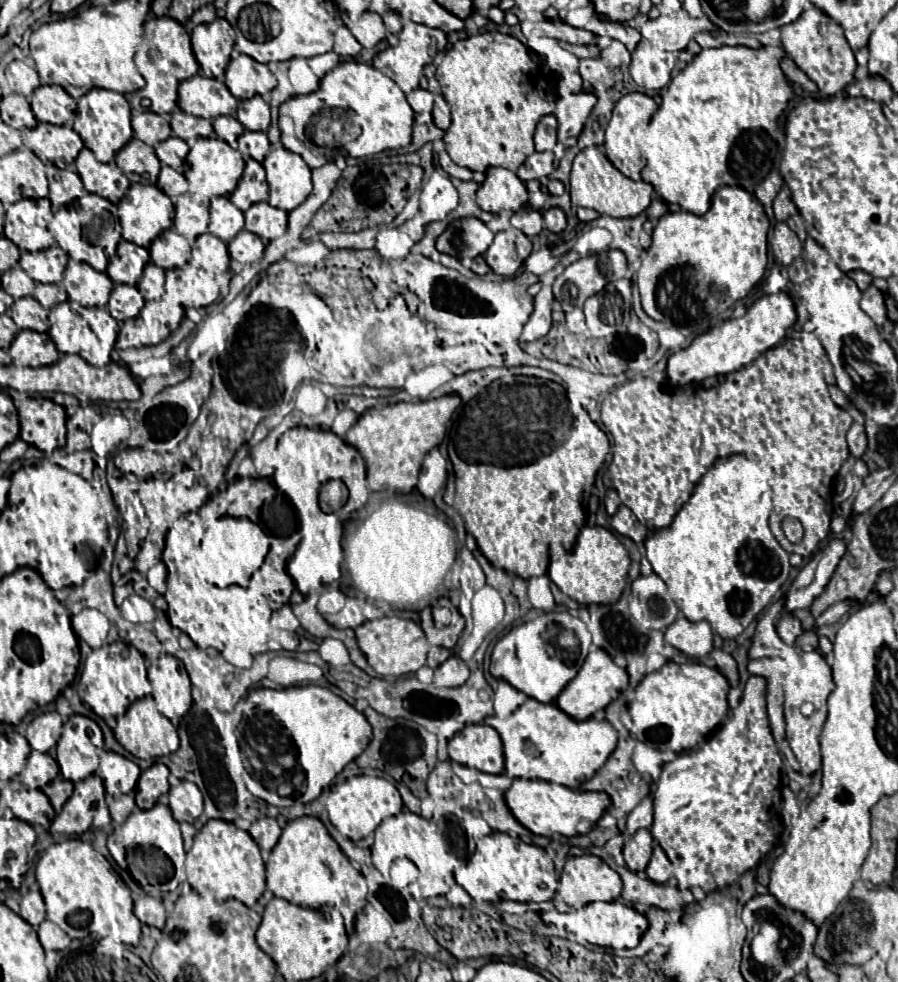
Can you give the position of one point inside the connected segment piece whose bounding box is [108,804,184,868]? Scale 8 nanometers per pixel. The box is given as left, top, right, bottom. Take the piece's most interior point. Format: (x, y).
(156, 827)

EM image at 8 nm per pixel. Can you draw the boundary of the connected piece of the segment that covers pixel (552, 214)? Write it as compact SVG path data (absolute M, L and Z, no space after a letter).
M548 208L544 212L544 224L550 232L560 234L566 228L566 214L560 208Z

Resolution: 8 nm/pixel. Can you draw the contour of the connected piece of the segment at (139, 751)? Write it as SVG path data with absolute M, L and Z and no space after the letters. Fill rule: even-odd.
M140 698L136 700L124 716L118 718L118 724L114 728L116 740L136 758L158 758L158 756L168 756L178 750L178 732L172 726L168 718L164 718L152 704L150 698Z

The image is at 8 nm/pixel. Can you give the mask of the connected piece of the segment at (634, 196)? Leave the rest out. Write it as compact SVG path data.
M600 146L584 148L576 154L572 172L570 172L570 198L574 206L592 208L598 214L608 214L612 218L630 218L644 212L652 200L654 188L646 182L634 182L626 178L620 170L614 168L614 164L604 156L604 150Z

